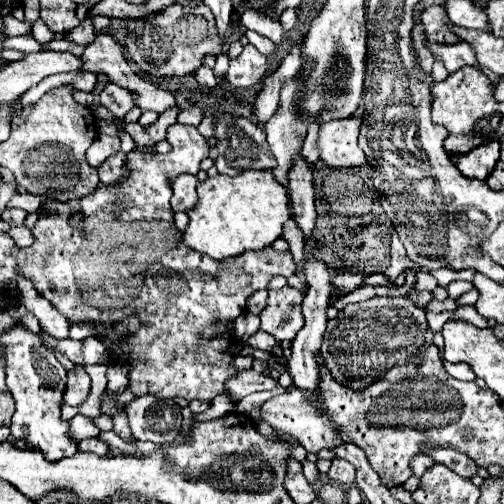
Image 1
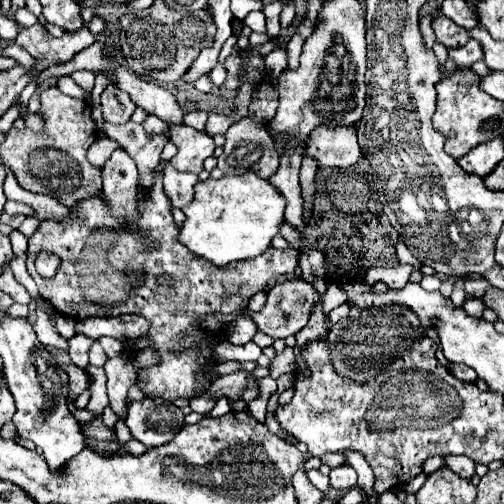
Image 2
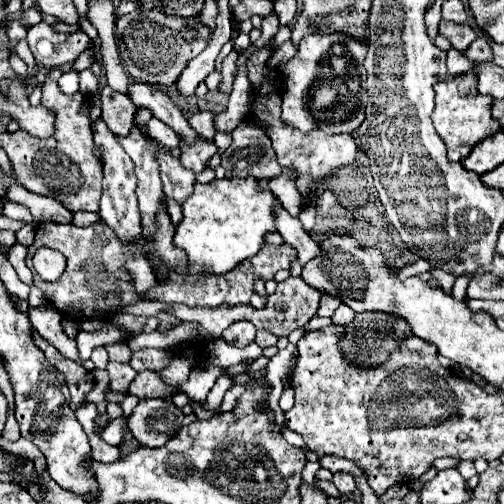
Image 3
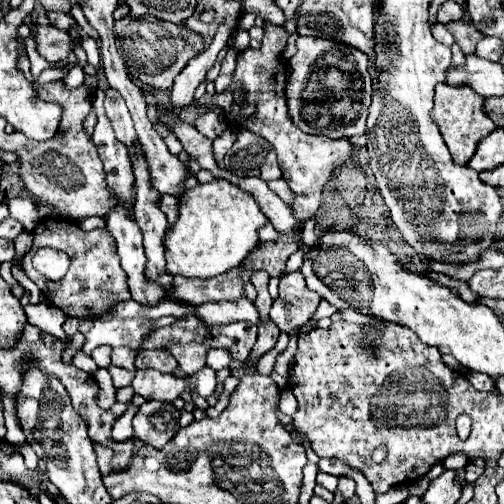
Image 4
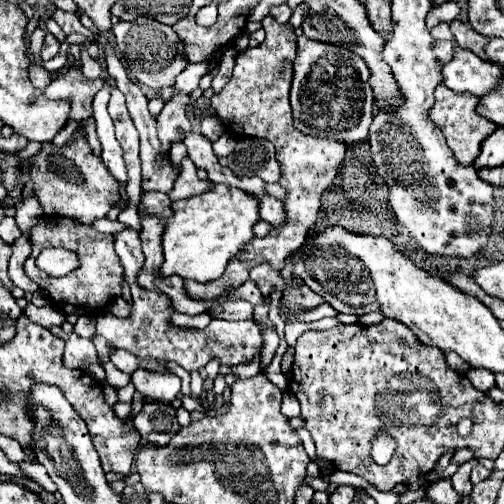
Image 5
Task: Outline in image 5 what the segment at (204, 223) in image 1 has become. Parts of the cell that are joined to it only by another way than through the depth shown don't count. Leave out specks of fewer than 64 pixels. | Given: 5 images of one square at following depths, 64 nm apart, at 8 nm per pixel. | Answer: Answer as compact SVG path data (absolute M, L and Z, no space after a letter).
M212 184L210 192L194 196L190 200L172 202L170 208L172 216L164 220L162 234L162 278L172 274L196 282L210 282L220 278L232 256L236 256L244 248L244 244L254 238L252 226L260 220L256 198L224 184Z

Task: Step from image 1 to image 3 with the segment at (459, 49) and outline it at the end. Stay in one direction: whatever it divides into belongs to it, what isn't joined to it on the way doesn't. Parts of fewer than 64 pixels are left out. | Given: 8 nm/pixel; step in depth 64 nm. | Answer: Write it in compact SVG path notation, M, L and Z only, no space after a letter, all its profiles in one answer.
M480 36L478 40L474 40L472 48L468 48L468 52L464 52L464 56L466 56L470 62L484 62L484 60L492 60L490 38L488 38L488 36Z

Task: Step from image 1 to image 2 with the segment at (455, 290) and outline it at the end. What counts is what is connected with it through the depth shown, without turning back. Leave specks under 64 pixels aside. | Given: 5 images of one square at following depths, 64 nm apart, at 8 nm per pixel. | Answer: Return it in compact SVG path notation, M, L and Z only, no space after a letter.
M468 280L466 284L464 284L464 288L466 288L466 292L470 294L470 296L474 296L474 298L481 299L484 294L486 294L486 290L488 290L488 286L490 286L490 282L488 280Z

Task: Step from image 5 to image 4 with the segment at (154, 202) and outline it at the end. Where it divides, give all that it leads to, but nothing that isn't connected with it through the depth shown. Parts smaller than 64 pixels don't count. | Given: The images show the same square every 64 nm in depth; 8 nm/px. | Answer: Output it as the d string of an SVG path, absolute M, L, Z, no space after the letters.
M160 194L158 198L158 206L160 210L166 214L168 222L174 224L176 222L176 208L178 208L178 200L174 196L166 196L166 194Z

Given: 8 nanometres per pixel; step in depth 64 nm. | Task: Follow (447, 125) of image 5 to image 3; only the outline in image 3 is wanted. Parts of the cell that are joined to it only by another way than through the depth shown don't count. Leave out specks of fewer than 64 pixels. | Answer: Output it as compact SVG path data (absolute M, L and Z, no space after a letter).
M472 72L442 80L440 84L434 86L434 92L436 92L436 108L432 112L432 120L434 120L436 132L440 134L440 138L448 148L448 158L452 162L462 162L464 156L468 156L480 140L500 130L500 124L496 124L496 120L492 120L492 114L490 114L492 98L482 96L476 90L476 76L472 76Z

